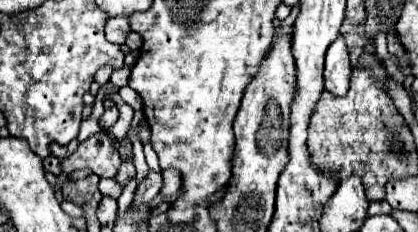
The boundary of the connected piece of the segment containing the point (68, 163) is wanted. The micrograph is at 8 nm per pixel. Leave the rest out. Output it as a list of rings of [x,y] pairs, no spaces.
[[[105,130],[81,142],[71,156],[61,160],[61,168],[65,174],[71,174],[79,168],[91,168],[99,178],[113,178],[119,166],[121,158],[111,146],[111,134]]]

